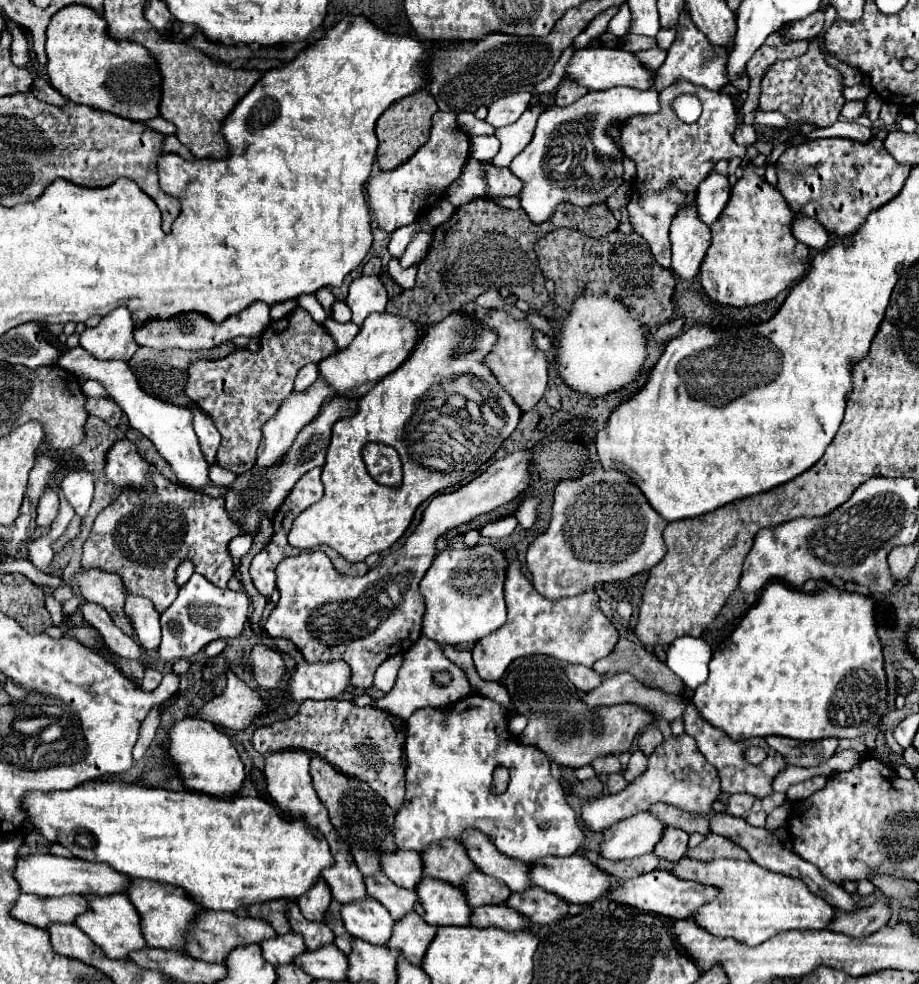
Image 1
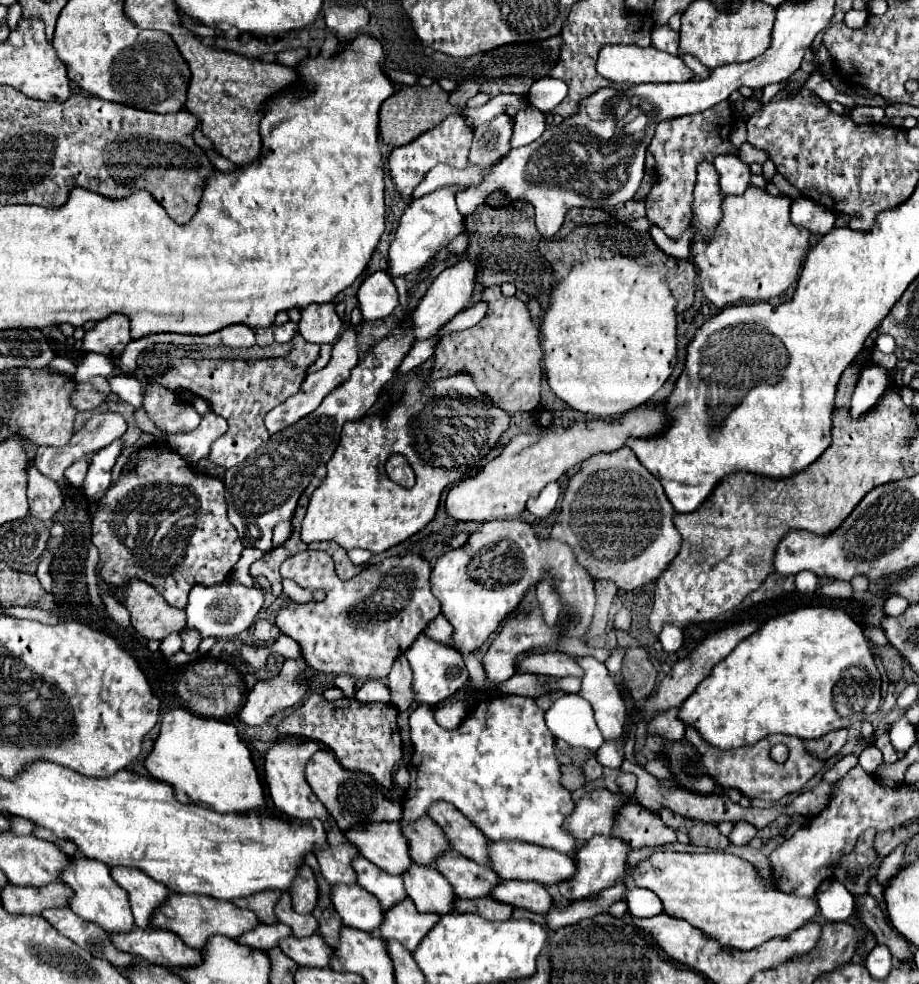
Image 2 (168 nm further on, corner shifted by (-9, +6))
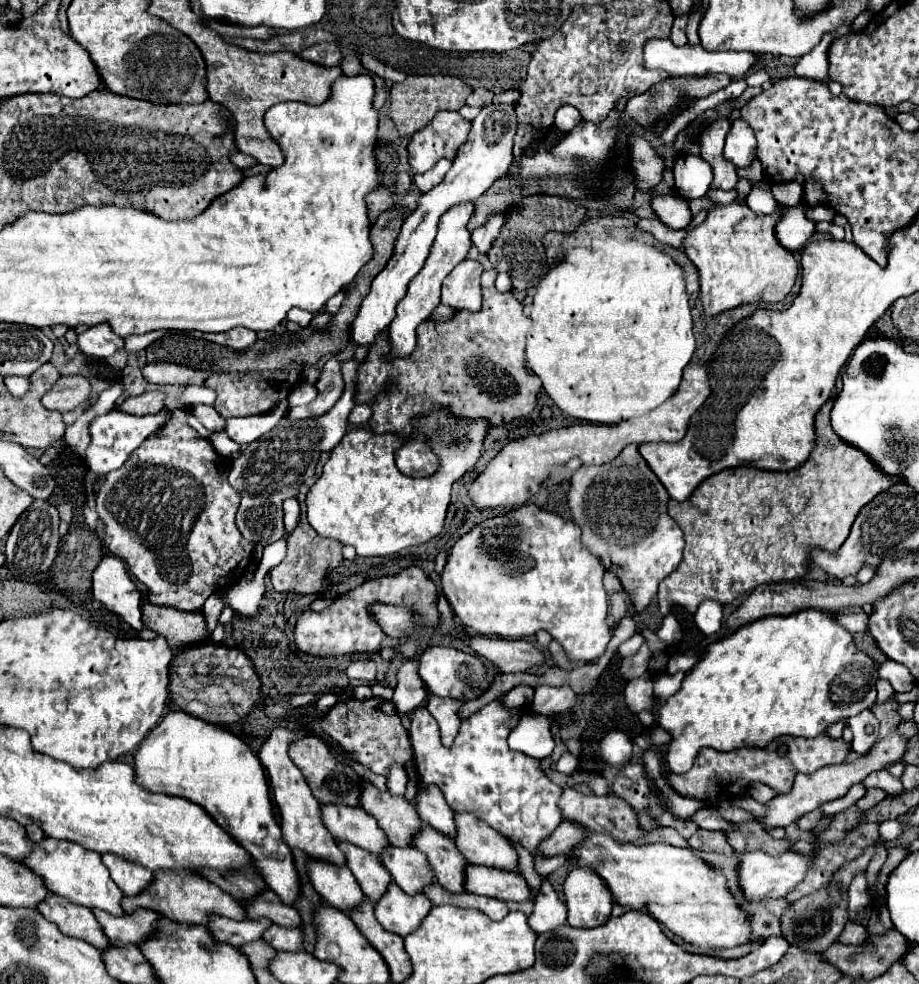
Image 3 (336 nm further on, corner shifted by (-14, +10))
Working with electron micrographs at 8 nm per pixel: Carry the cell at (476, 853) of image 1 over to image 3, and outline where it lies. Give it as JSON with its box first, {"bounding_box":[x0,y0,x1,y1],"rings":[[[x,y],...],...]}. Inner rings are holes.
{"bounding_box":[414,785,456,839],"rings":[[[432,785],[430,789],[426,789],[426,793],[422,793],[422,797],[418,797],[414,805],[422,815],[422,821],[426,821],[426,825],[432,825],[446,837],[452,837],[452,839],[456,837],[454,811],[450,809],[450,805],[446,805],[444,793],[438,787]]]}

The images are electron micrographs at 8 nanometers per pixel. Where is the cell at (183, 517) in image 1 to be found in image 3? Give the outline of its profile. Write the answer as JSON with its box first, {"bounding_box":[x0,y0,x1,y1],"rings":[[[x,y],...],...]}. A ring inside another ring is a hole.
{"bounding_box":[96,419,254,611],"rings":[[[170,419],[162,429],[146,437],[120,469],[108,473],[96,495],[96,511],[106,525],[104,543],[110,553],[120,557],[132,575],[148,587],[148,599],[154,605],[180,611],[200,611],[212,593],[240,579],[252,561],[254,545],[240,535],[236,509],[238,493],[228,483],[226,463],[208,439],[176,419]]]}

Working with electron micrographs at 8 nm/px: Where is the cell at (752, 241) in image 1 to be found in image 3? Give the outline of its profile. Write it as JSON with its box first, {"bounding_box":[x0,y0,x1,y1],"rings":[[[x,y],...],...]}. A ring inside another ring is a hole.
{"bounding_box":[684,201,798,315],"rings":[[[732,201],[728,205],[716,203],[708,211],[706,221],[688,233],[688,237],[684,239],[684,251],[698,269],[700,301],[706,315],[718,315],[742,303],[754,303],[754,301],[776,303],[776,301],[782,301],[790,293],[798,275],[798,261],[794,253],[782,247],[776,237],[776,225],[782,219],[784,209],[786,209],[784,205],[778,205],[772,215],[760,215],[760,213],[754,213],[746,205],[746,201]]]}

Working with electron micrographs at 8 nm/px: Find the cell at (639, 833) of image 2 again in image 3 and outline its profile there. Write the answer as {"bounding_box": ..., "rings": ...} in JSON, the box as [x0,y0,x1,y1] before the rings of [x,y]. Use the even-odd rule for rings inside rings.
{"bounding_box":[558,787,646,843],"rings":[[[566,787],[560,801],[558,801],[564,819],[572,819],[578,821],[582,825],[586,825],[590,831],[598,831],[598,833],[610,833],[616,841],[620,843],[634,843],[636,839],[644,837],[646,831],[640,827],[638,823],[638,813],[620,797],[616,795],[604,795],[604,797],[590,797],[584,795],[572,787]]]}

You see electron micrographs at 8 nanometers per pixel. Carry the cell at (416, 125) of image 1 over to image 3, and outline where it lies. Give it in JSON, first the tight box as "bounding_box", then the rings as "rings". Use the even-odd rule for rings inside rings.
{"bounding_box":[390,75,470,135],"rings":[[[410,75],[406,81],[392,85],[390,119],[394,121],[398,135],[412,135],[426,127],[438,111],[458,111],[466,103],[470,91],[468,85],[452,75]]]}

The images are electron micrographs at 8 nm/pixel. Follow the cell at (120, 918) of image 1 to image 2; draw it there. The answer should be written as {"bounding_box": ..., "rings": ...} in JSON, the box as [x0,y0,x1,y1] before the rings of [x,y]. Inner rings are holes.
{"bounding_box":[61,855,133,933],"rings":[[[71,855],[69,865],[61,871],[61,881],[71,885],[73,897],[69,899],[69,907],[73,913],[83,917],[85,921],[97,923],[107,933],[127,933],[133,927],[133,913],[129,909],[127,893],[121,889],[109,875],[109,867],[101,861],[93,861],[83,855]]]}

